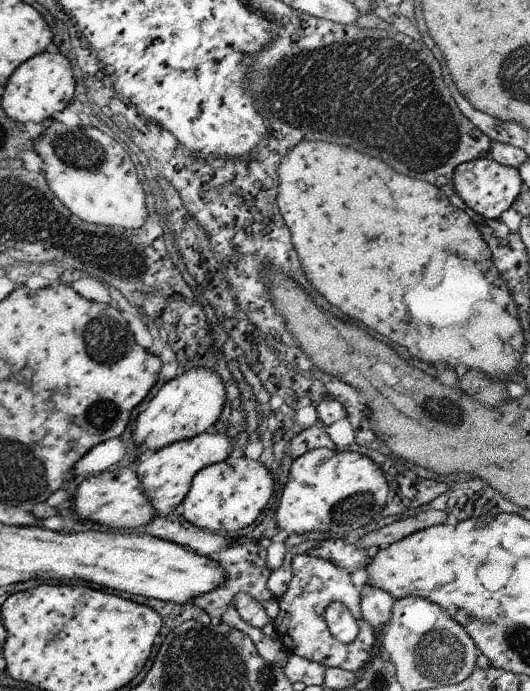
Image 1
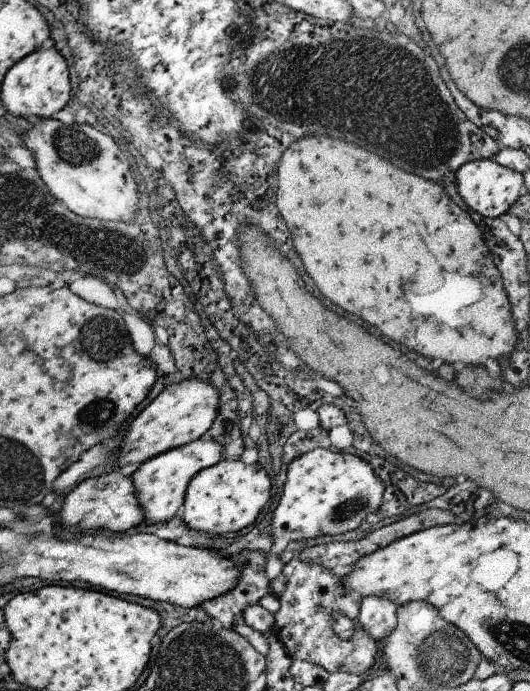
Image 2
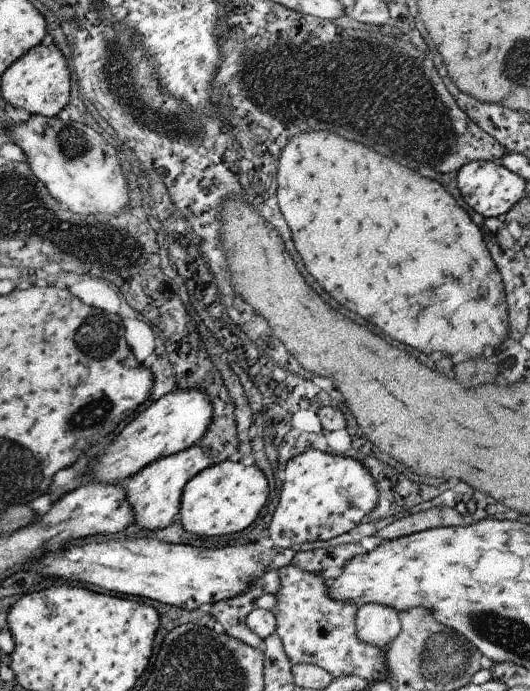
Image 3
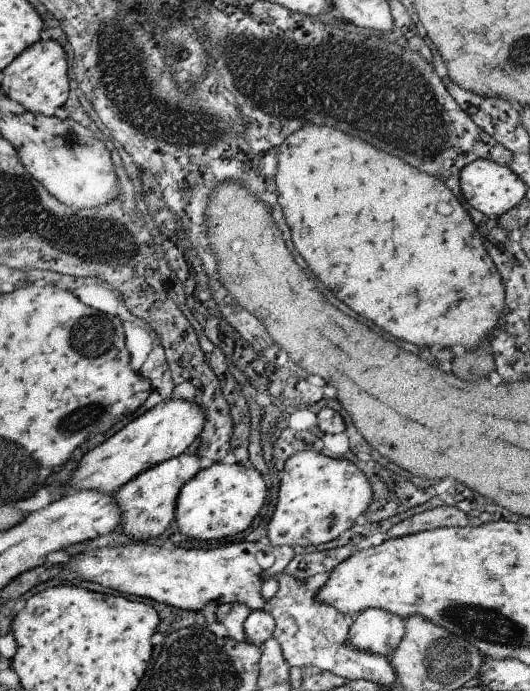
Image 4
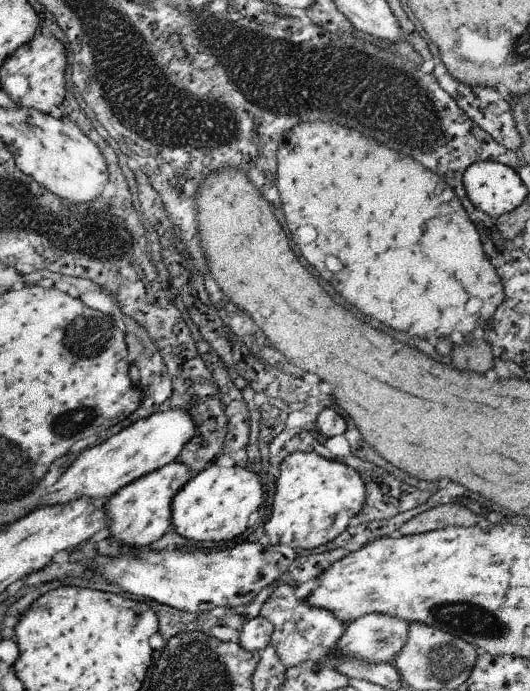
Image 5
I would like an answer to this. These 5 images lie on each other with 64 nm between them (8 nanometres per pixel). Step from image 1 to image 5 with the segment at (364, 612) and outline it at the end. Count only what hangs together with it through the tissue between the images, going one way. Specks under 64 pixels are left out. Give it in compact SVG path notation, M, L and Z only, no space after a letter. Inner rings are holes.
M367 614L357 622L345 626L345 632L337 640L335 656L337 660L349 660L361 664L391 664L397 658L397 654L405 648L407 638L409 638L409 622L385 614Z

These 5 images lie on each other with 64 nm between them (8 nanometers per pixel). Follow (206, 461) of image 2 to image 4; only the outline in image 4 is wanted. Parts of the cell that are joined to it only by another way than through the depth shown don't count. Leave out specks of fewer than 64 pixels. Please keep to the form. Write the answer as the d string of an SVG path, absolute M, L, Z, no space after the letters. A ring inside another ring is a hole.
M187 452L163 462L151 470L145 470L143 474L139 474L137 478L133 478L131 482L127 482L121 490L117 490L115 502L123 512L123 522L117 528L117 532L135 538L137 542L147 542L157 538L159 534L163 534L163 530L167 530L173 520L175 520L175 510L177 510L177 496L181 492L181 488L195 478L195 474L201 470L201 462L197 456L189 456Z

